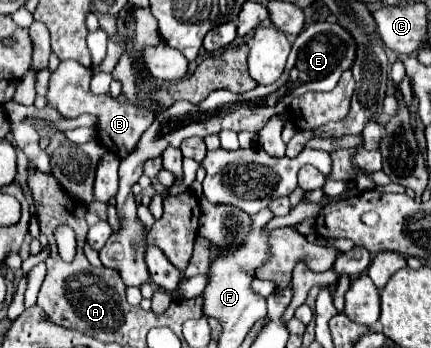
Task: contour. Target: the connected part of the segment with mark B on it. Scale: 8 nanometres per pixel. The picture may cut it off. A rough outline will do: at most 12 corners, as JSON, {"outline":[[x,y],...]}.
{"outline":[[63,60],[47,102],[63,118],[97,116],[97,138],[123,160],[153,124],[147,108],[91,92],[91,68]]}

